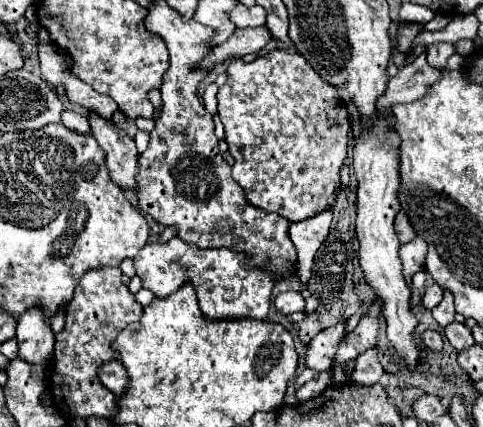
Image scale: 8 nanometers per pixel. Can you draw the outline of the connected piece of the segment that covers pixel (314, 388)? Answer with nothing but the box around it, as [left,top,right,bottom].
[293,373,331,401]

